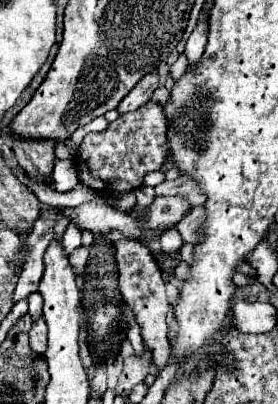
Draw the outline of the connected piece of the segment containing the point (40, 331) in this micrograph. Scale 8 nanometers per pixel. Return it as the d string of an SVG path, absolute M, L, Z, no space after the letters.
M40 319L32 325L32 329L30 329L30 347L32 347L34 353L44 355L44 351L46 351L46 323L44 323L44 319Z

